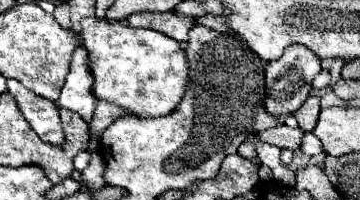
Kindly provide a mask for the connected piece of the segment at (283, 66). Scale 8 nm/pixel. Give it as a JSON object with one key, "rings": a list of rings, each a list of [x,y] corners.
{"rings":[[[305,45],[287,47],[279,59],[269,61],[265,65],[265,87],[267,87],[265,109],[271,115],[285,115],[285,113],[297,111],[303,105],[303,101],[309,97],[311,81],[319,71],[321,71],[321,59],[315,57],[311,49],[307,49]]]}

